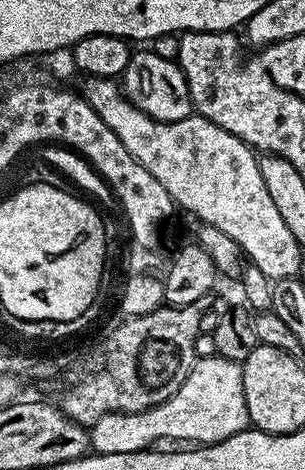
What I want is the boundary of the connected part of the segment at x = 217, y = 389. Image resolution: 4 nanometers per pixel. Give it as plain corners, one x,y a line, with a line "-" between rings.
220,356
198,358
193,363
187,380
183,380
183,388
175,392
163,404
147,408
134,414
105,414
88,427
89,444
94,454
122,454
123,452
139,452
148,450
154,444
161,444
164,438
174,438
181,444
212,444
222,442
239,432
250,429
247,412
247,396
243,396
243,372
241,363

